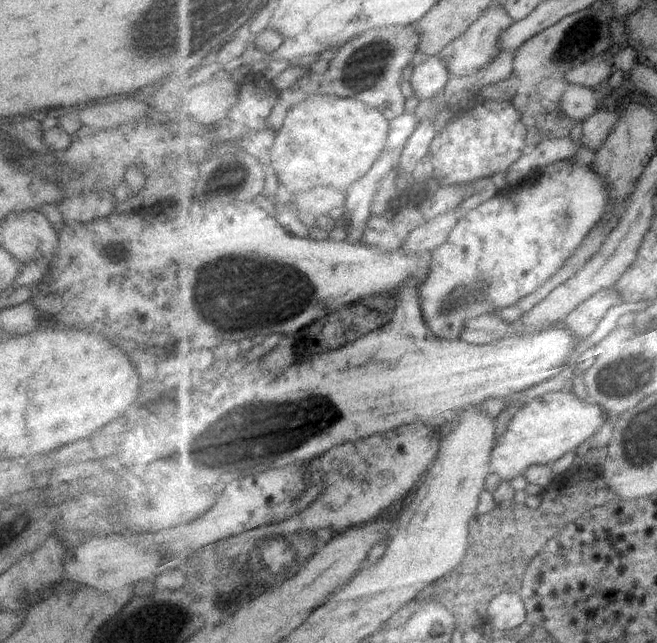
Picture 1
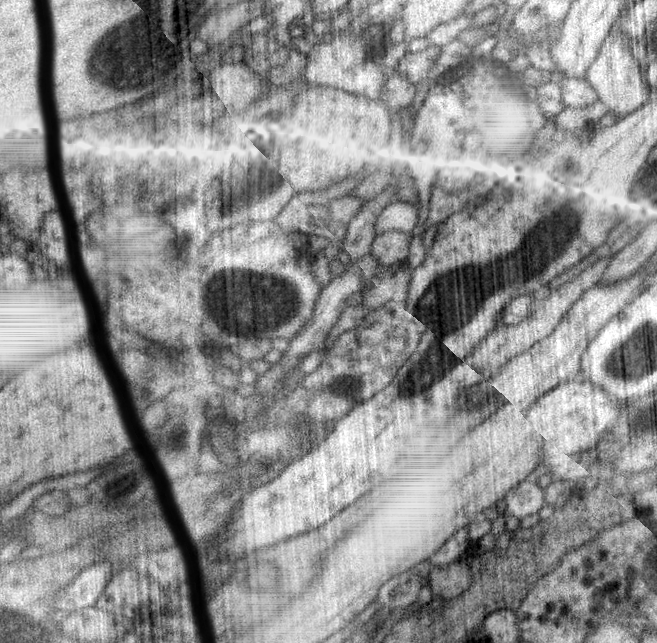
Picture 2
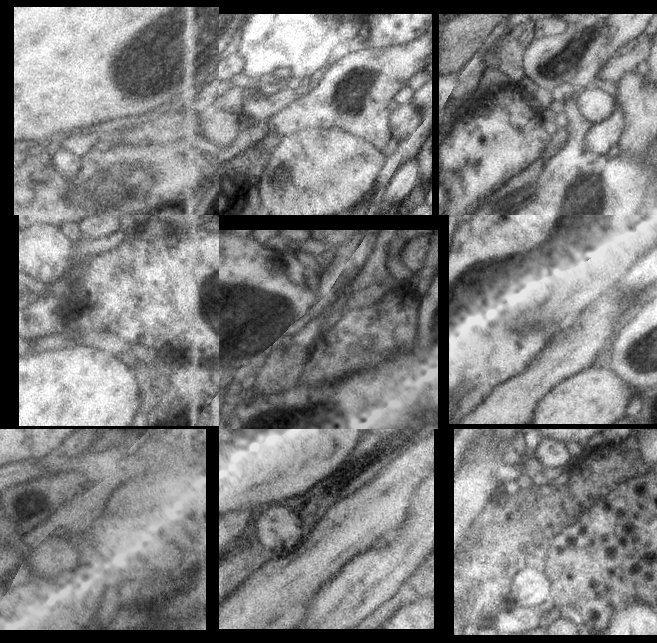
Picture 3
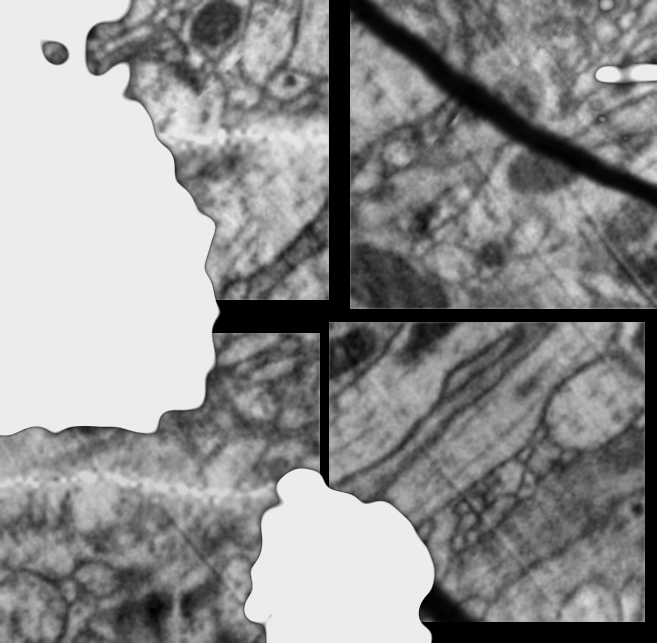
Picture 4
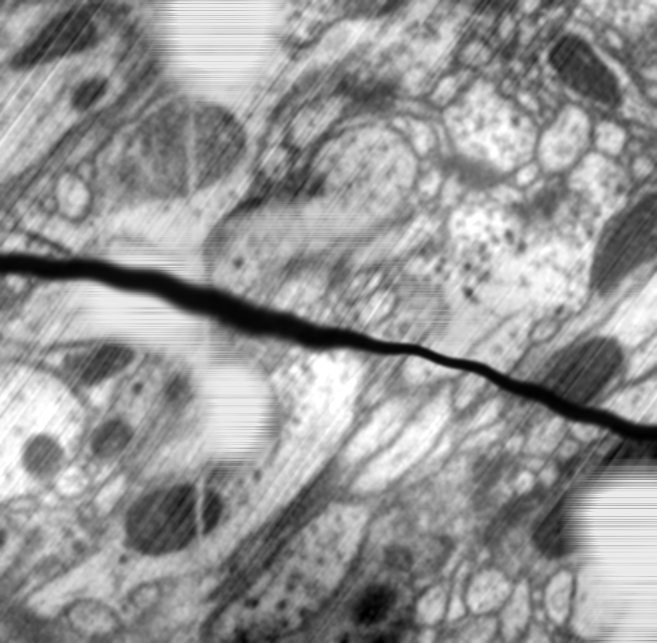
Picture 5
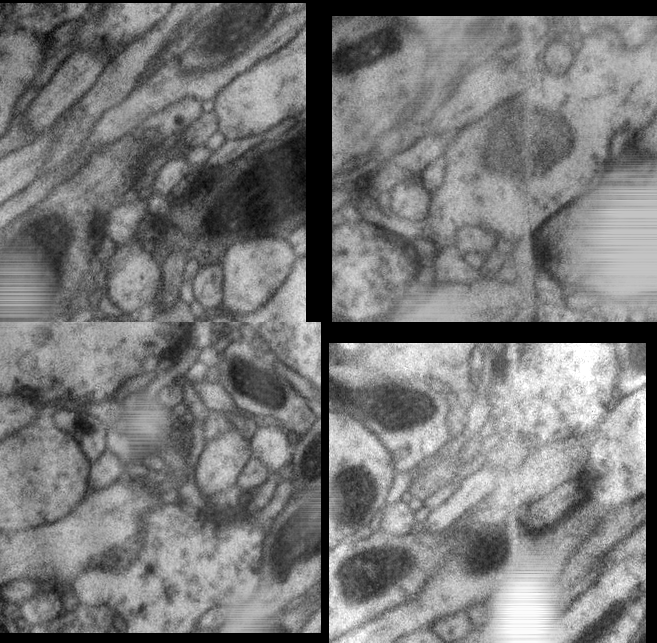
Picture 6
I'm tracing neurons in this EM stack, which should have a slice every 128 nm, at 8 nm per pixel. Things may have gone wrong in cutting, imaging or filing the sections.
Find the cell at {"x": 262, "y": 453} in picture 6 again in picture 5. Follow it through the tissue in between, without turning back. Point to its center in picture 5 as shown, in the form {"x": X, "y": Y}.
{"x": 611, "y": 137}

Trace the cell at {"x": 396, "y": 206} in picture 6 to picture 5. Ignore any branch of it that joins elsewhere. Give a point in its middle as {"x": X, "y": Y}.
{"x": 74, "y": 197}

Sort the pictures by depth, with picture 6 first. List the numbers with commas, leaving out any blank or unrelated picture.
6, 5, 4, 2, 3, 1

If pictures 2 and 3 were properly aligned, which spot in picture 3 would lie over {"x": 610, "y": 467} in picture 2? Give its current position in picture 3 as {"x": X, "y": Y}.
{"x": 652, "y": 447}

